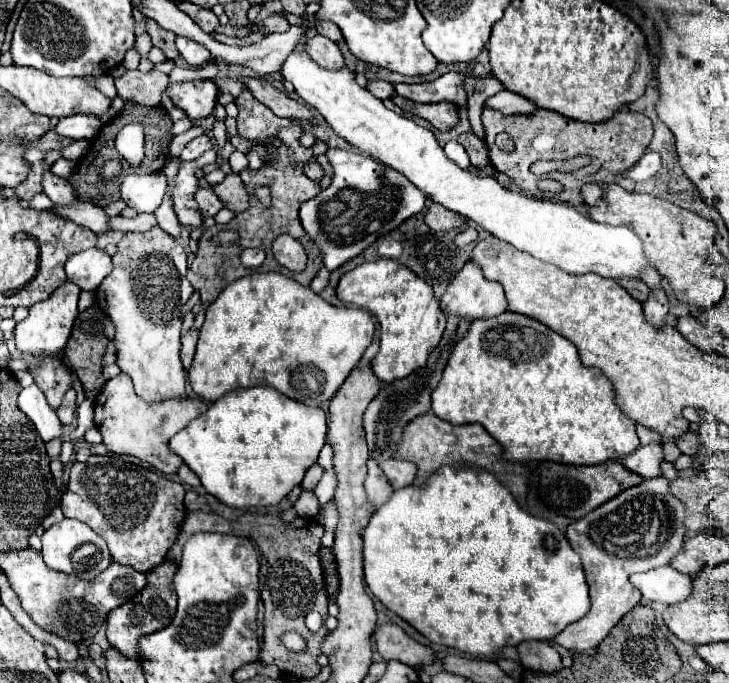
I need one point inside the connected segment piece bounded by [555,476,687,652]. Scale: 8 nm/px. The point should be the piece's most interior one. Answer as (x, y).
(642, 528)

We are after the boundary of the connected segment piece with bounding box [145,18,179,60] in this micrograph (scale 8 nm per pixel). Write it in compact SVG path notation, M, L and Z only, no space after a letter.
M147 18L145 24L147 24L147 34L149 34L151 40L153 40L153 46L161 48L163 54L165 54L169 60L175 60L175 58L179 56L177 50L175 50L175 34L171 34L169 30L159 28L155 22L151 22L151 18Z

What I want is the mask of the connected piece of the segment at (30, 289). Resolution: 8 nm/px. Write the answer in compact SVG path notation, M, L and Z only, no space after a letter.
M13 200L13 212L15 212L15 214L31 214L31 216L27 216L27 218L29 218L29 222L27 222L29 228L27 228L27 232L33 234L35 240L39 242L39 270L37 270L37 278L35 278L35 280L31 280L31 282L29 282L23 290L19 290L17 294L5 296L1 303L3 303L2 306L11 306L13 308L20 306L31 308L33 304L37 304L37 302L45 300L47 296L51 296L53 290L59 288L59 286L67 280L67 278L65 278L65 272L63 272L65 262L67 262L73 254L83 252L83 250L87 250L87 248L93 248L95 242L97 242L97 240L95 240L97 234L91 232L91 230L87 230L87 228L81 228L79 224L75 224L75 222L71 222L71 220L63 220L63 218L51 214L49 210L35 212L35 210L27 208L27 206L21 206L17 200Z

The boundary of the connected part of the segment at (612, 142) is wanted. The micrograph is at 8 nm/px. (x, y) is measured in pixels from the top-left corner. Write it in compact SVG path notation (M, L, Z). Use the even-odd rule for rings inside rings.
M539 108L535 110L535 114L513 114L513 116L503 116L499 112L493 110L483 110L483 126L485 126L485 144L489 148L489 160L493 164L493 168L497 172L507 174L509 178L513 178L513 182L525 190L529 196L539 198L539 190L537 188L537 176L529 172L529 166L537 160L567 160L579 154L589 154L591 156L591 164L585 166L583 170L571 172L571 174L559 174L559 172L551 172L547 174L549 178L555 178L563 184L563 192L557 196L551 194L543 194L543 198L551 198L551 200L559 200L559 202L569 202L571 206L583 206L583 198L579 196L579 188L587 182L603 182L609 184L615 180L615 174L631 168L641 154L645 152L645 148L649 146L651 138L653 138L653 126L651 120L639 112L631 112L631 110L619 110L613 114L613 118L605 120L605 122L597 122L597 124L585 124L567 116L561 116L553 110L545 110ZM499 132L507 132L511 136L511 140L515 142L515 150L513 152L501 152L495 146L495 136Z

